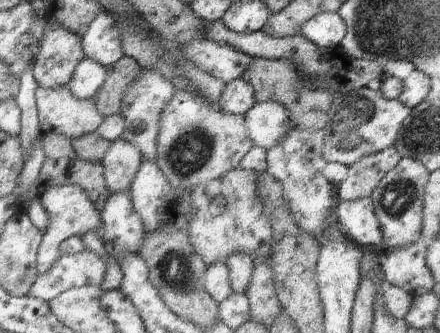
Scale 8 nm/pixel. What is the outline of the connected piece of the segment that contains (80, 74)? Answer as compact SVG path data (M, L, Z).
M85 57L76 65L67 87L77 99L95 98L99 88L105 83L106 75L106 68L95 60Z

